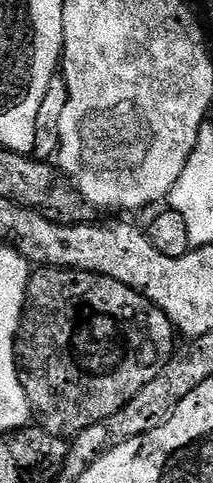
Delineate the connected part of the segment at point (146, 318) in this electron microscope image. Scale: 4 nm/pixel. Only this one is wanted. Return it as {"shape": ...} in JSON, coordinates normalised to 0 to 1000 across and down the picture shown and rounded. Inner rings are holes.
{"shape":[[[221,551],[174,553],[131,573],[113,646],[94,654],[94,681],[75,687],[75,760],[94,764],[94,795],[122,807],[131,836],[150,843],[164,867],[188,867],[174,870],[183,884],[230,894],[239,903],[333,907],[394,886],[516,865],[516,857],[554,857],[554,849],[573,849],[573,841],[610,834],[629,816],[667,807],[667,799],[723,791],[723,783],[742,783],[742,774],[770,770],[775,758],[808,747],[831,718],[836,689],[812,679],[798,658],[779,658],[779,650],[761,650],[742,634],[709,629],[690,613],[648,609],[610,592],[535,576],[498,576],[479,567],[437,563],[362,563],[347,555],[230,555]]]}

